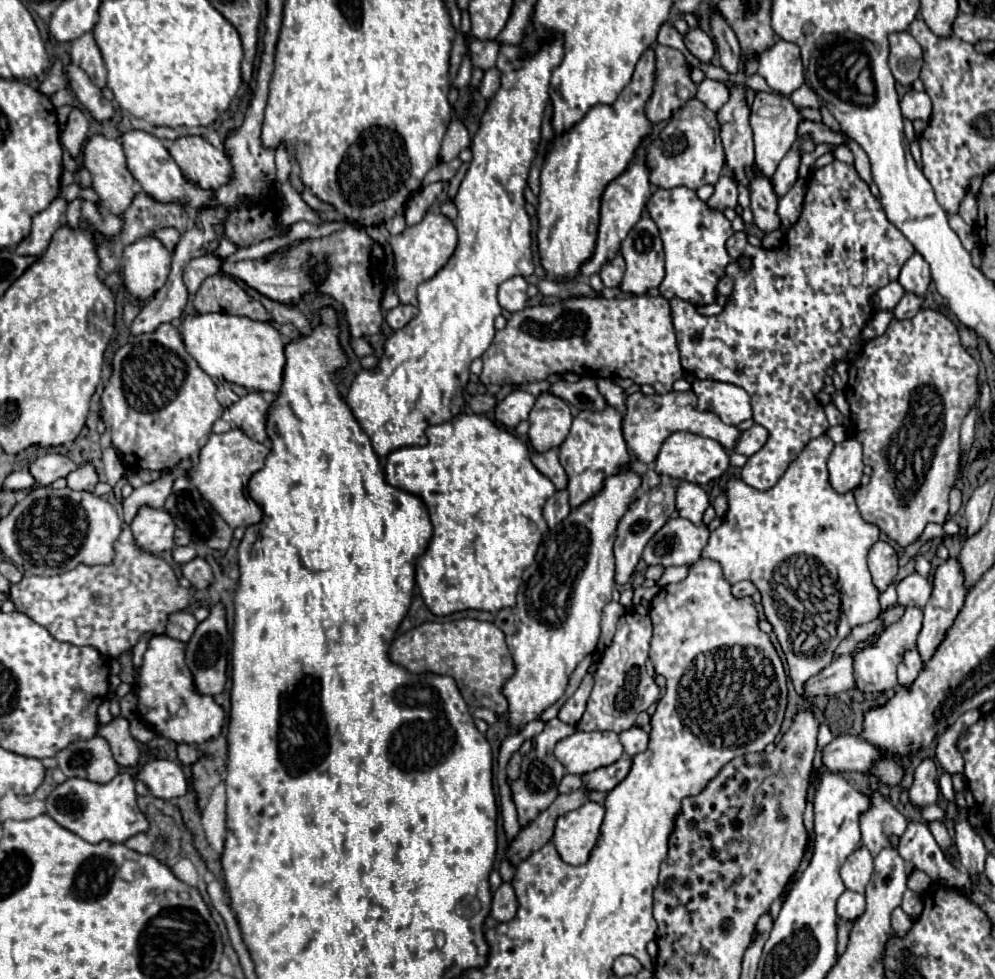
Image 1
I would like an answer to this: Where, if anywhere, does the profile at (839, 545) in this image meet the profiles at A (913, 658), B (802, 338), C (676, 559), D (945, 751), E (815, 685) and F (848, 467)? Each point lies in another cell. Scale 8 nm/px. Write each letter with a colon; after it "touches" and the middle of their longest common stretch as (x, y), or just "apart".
A: apart
B: touches (784, 471)
C: touches (706, 545)
D: apart
E: touches (814, 675)
F: touches (828, 475)

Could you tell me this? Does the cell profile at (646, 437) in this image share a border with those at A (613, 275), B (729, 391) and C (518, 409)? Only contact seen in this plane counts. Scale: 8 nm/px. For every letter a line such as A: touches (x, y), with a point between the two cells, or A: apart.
A: apart
B: touches (710, 410)
C: apart

